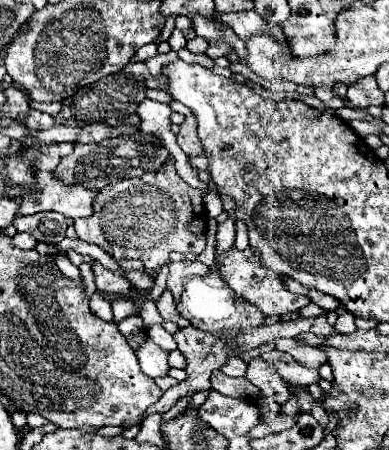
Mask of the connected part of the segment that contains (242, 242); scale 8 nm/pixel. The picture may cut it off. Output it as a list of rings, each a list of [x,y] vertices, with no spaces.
[[[243,220],[236,221],[236,235],[234,246],[239,250],[244,250],[249,246],[248,229]]]

